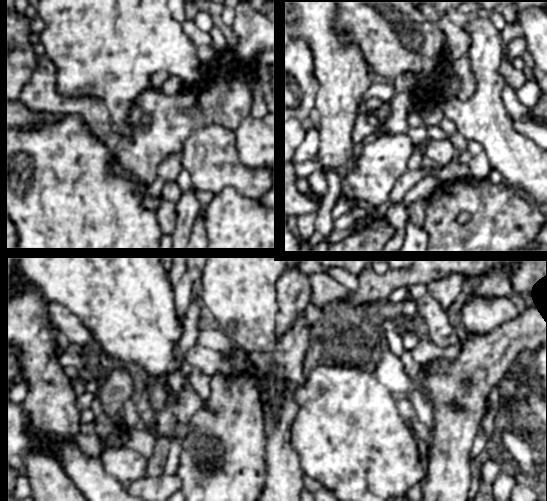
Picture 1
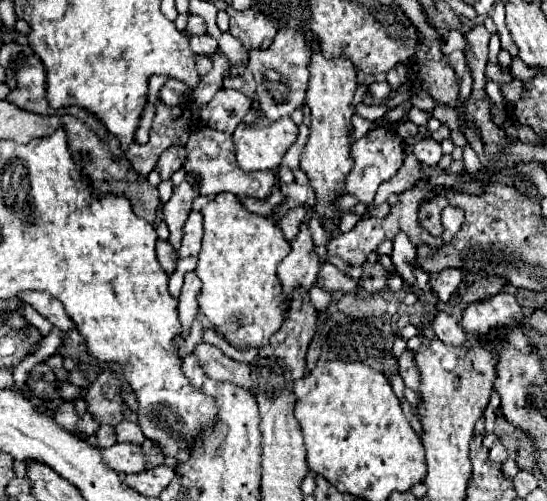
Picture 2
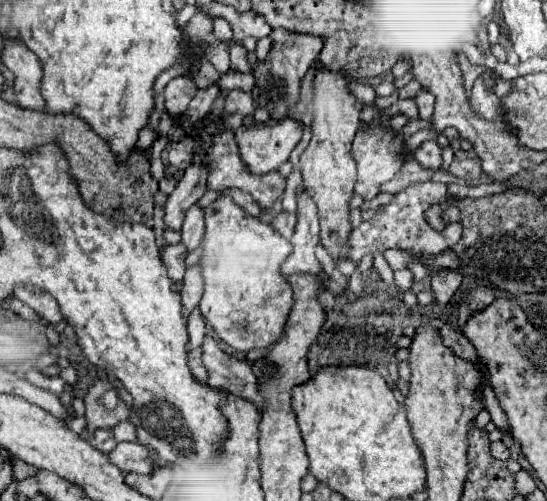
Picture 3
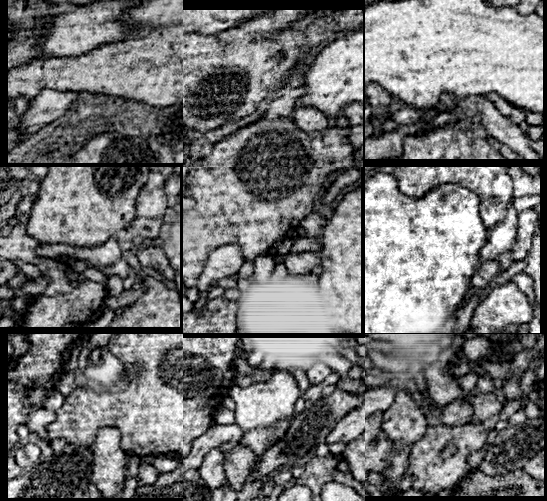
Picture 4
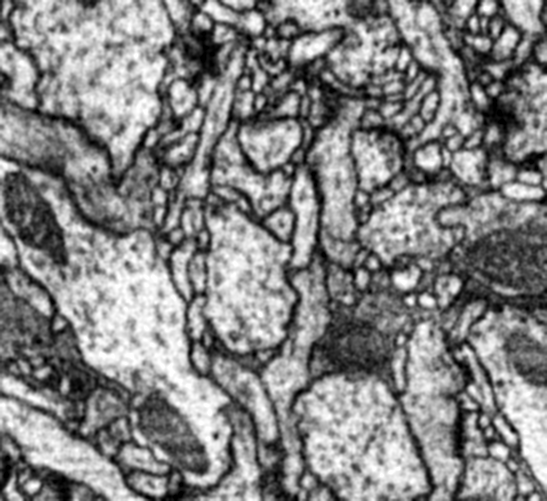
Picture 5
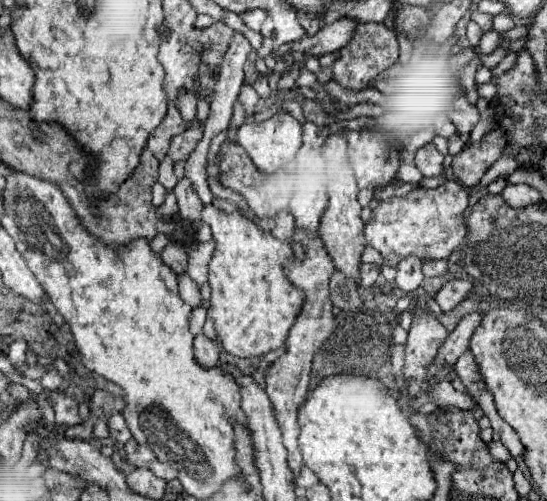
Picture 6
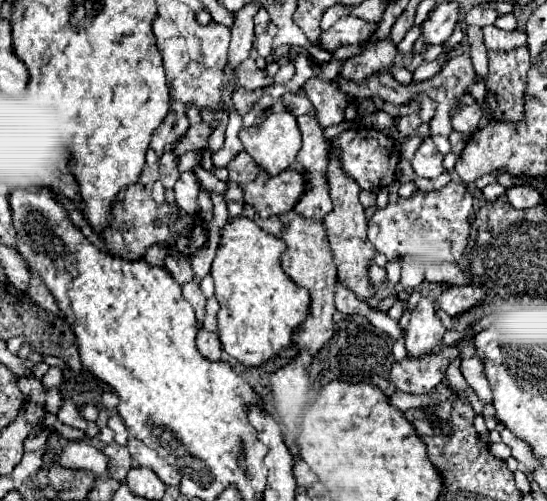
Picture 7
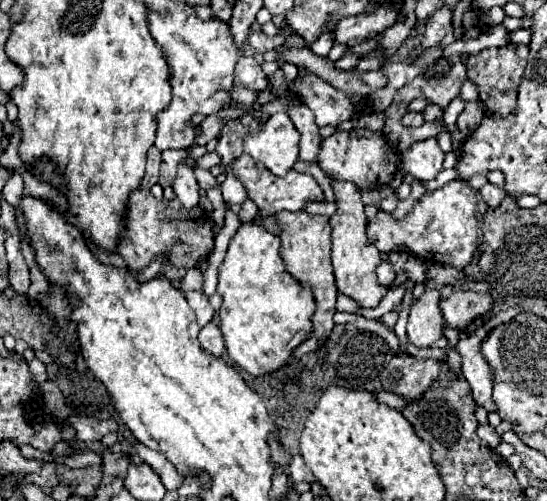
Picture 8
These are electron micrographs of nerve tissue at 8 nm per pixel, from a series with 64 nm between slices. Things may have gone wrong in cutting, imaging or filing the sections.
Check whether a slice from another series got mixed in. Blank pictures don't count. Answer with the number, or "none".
4

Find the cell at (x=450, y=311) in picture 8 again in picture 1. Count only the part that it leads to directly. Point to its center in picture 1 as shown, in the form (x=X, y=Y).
(x=445, y=290)

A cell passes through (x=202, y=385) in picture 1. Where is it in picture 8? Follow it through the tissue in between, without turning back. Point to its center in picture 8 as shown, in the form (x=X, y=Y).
(x=211, y=338)

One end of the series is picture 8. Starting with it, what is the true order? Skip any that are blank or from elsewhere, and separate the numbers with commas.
8, 7, 6, 5, 3, 2, 1

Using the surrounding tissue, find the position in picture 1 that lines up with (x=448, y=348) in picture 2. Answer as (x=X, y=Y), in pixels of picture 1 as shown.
(x=447, y=358)

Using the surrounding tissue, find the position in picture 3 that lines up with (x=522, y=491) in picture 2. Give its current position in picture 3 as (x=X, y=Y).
(x=522, y=491)

